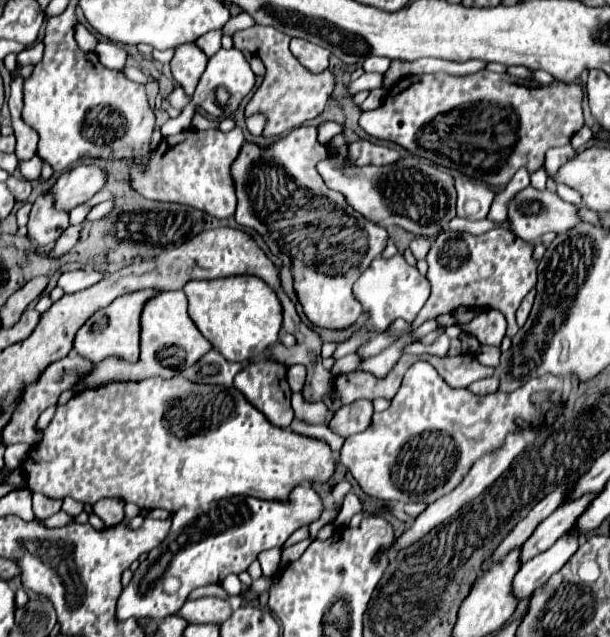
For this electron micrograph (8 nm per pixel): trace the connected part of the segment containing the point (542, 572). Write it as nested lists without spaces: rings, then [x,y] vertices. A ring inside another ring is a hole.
[[[563,535],[553,547],[549,547],[547,551],[539,553],[537,557],[533,557],[531,561],[527,561],[519,573],[513,579],[513,597],[517,601],[523,601],[525,597],[531,597],[535,589],[539,589],[543,583],[549,581],[549,577],[553,573],[557,573],[567,559],[575,553],[575,549],[579,547],[579,539],[577,535]]]

